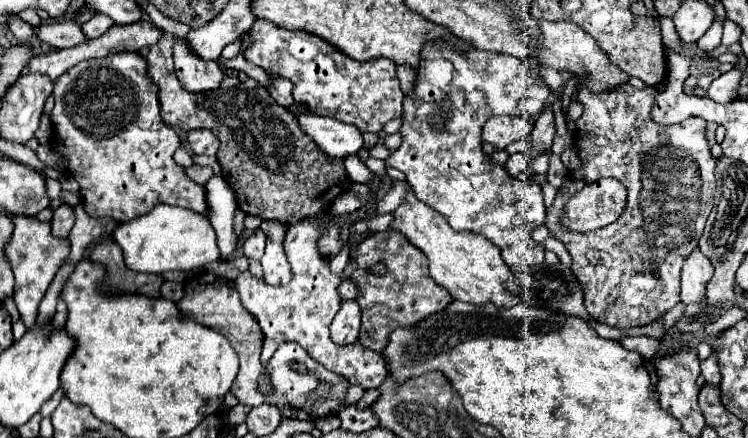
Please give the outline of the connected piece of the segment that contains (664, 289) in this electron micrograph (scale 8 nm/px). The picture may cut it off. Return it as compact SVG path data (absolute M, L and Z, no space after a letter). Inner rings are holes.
M586 85L578 87L578 103L582 105L582 117L576 121L574 143L580 149L578 157L582 161L582 169L570 171L556 193L556 199L550 207L546 207L544 225L564 243L568 253L572 255L572 273L580 281L584 289L584 301L590 317L598 323L606 323L610 327L638 327L656 321L660 315L670 311L676 303L680 303L680 265L688 257L692 249L698 247L698 239L704 231L706 217L712 209L714 199L714 167L716 161L710 155L710 145L704 137L706 121L700 117L688 117L674 125L658 125L650 117L650 109L656 97L656 87L634 89L630 85L616 85L614 91L608 93L592 93ZM614 177L628 191L628 205L624 213L608 227L602 227L592 233L570 233L560 225L560 215L564 201L572 197L572 193L580 191L590 181Z

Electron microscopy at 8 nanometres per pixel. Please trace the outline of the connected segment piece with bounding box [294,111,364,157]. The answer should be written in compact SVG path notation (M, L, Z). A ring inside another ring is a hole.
M310 111L294 113L300 129L330 157L356 155L364 145L362 133L354 125L340 123L330 117L320 117Z

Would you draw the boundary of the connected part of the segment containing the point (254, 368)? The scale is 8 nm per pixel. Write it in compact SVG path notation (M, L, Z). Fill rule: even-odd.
M200 273L196 277L192 277L186 285L184 285L184 297L178 301L178 309L186 319L196 319L202 325L222 333L230 345L234 347L234 351L240 357L240 371L238 377L232 383L232 393L238 397L240 403L248 405L248 407L258 407L262 403L266 403L268 395L262 395L258 391L258 379L260 379L260 349L262 349L262 329L256 323L256 319L252 319L250 313L246 313L246 309L240 303L240 297L234 289L232 281L226 281L222 277L216 277L212 273Z

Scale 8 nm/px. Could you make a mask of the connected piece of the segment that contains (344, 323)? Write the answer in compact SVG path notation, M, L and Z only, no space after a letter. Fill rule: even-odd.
M344 301L340 311L336 313L330 331L332 331L332 341L336 345L352 345L358 341L360 335L360 307L356 301Z

